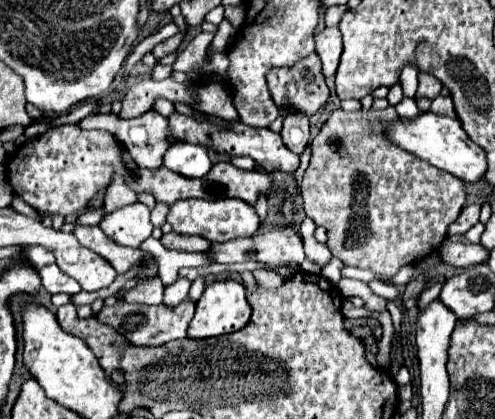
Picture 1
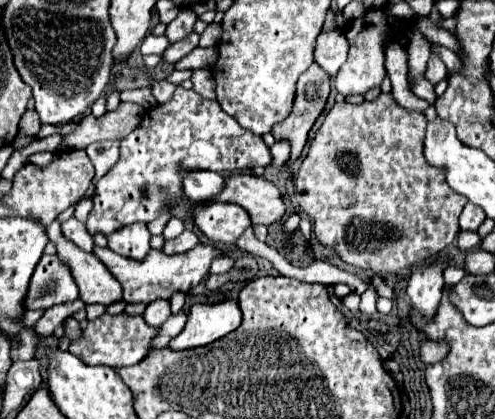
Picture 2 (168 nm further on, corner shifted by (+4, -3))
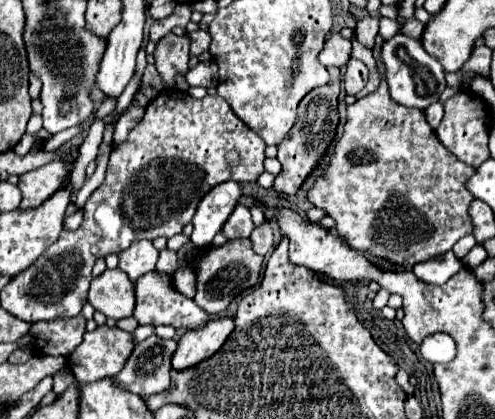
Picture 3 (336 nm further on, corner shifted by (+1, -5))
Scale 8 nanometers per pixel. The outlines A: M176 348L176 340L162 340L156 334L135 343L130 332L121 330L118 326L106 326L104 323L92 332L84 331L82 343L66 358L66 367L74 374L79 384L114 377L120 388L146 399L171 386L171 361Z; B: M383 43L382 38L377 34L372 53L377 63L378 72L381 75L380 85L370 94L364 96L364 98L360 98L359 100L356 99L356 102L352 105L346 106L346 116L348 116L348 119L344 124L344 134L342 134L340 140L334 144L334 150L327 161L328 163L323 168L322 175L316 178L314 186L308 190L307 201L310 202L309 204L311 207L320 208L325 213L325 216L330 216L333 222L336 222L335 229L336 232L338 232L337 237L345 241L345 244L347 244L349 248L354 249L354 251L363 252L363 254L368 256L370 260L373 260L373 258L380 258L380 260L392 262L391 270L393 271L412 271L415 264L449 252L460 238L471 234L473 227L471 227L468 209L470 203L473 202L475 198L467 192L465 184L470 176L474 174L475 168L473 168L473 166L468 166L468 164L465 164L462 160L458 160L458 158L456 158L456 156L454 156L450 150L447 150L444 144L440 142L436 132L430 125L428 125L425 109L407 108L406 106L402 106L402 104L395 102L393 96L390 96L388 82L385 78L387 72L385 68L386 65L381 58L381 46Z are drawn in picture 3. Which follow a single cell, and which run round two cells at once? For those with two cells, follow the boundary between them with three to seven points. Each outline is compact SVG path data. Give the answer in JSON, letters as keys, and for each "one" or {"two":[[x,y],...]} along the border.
{"A":{"two":[[135,343],[124,366],[113,376]]},"B":"one"}

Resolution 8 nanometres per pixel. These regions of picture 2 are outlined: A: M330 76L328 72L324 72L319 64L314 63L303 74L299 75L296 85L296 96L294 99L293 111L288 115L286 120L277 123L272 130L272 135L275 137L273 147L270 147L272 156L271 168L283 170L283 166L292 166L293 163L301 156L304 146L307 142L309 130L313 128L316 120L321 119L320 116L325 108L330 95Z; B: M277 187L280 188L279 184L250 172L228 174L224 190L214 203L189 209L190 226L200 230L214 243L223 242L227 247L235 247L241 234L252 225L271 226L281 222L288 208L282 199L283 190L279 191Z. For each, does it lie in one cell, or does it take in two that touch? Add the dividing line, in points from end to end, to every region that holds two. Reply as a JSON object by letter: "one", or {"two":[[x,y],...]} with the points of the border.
{"A":{"two":[[276,141],[283,140],[289,147],[289,156],[286,163]]},"B":{"two":[[216,201],[240,205],[247,212],[247,216],[252,224]]}}

